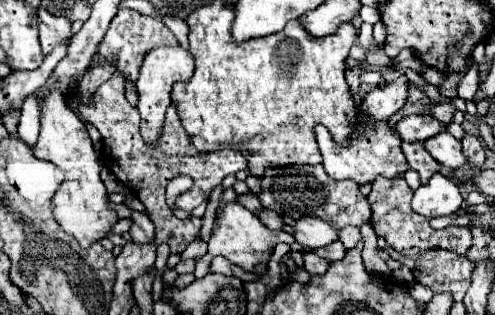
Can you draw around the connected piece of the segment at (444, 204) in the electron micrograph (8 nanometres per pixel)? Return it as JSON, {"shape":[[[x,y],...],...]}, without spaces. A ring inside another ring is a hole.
{"shape":[[[437,173],[427,185],[421,185],[415,191],[411,209],[427,219],[433,219],[441,215],[453,215],[461,207],[461,203],[463,197],[459,193],[459,187],[441,173]]]}

